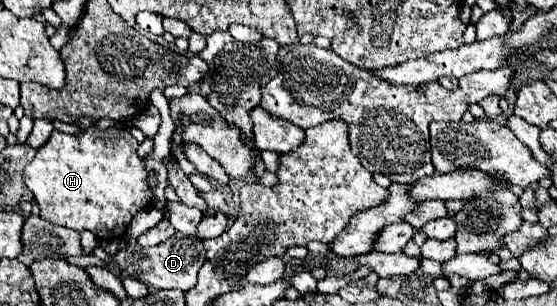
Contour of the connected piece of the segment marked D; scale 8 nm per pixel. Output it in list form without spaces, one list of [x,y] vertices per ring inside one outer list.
[[[176,232],[170,236],[170,240],[152,246],[152,248],[142,248],[142,246],[128,246],[126,250],[118,252],[114,260],[118,260],[118,266],[124,276],[136,278],[152,288],[178,288],[178,290],[190,290],[196,286],[196,276],[202,266],[202,256],[204,256],[204,246],[202,240],[196,236],[186,236]]]

